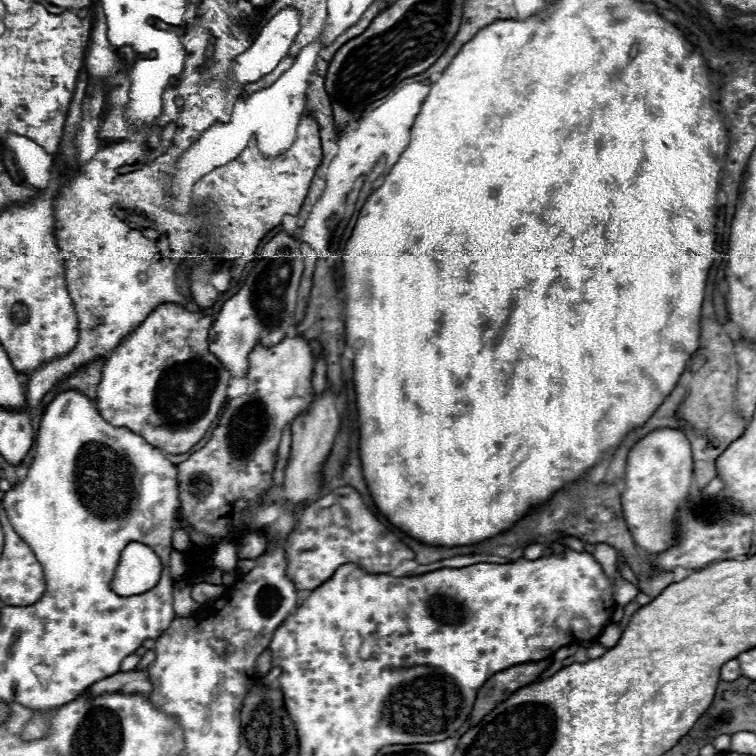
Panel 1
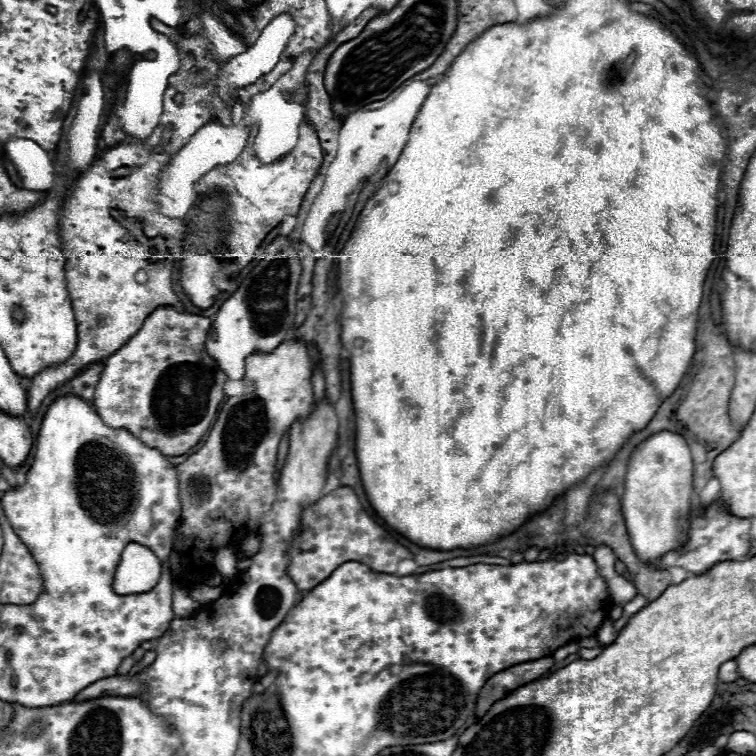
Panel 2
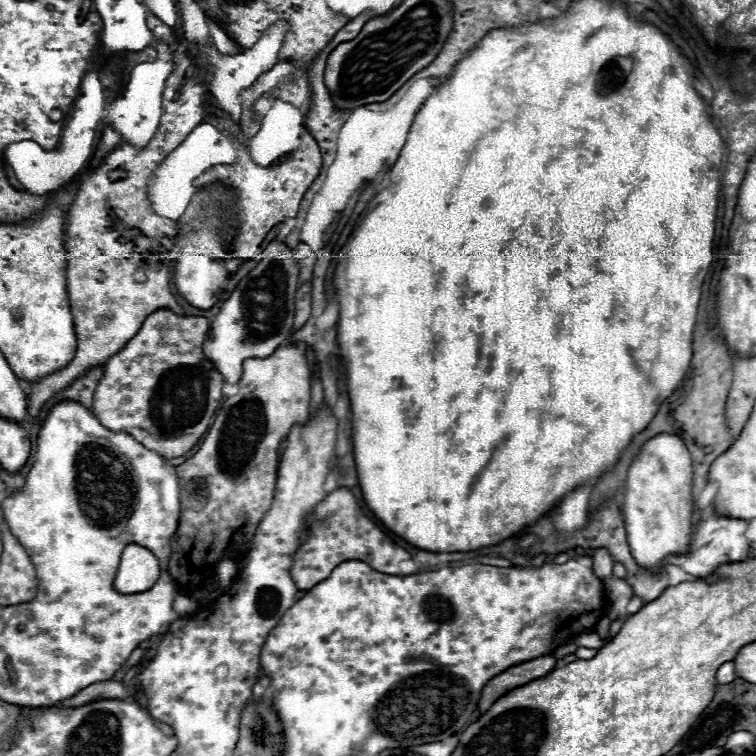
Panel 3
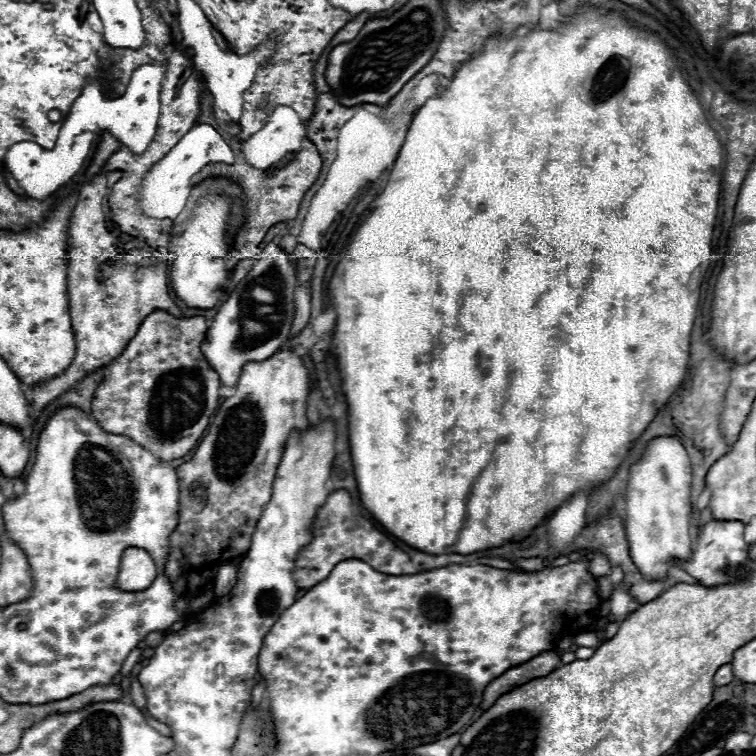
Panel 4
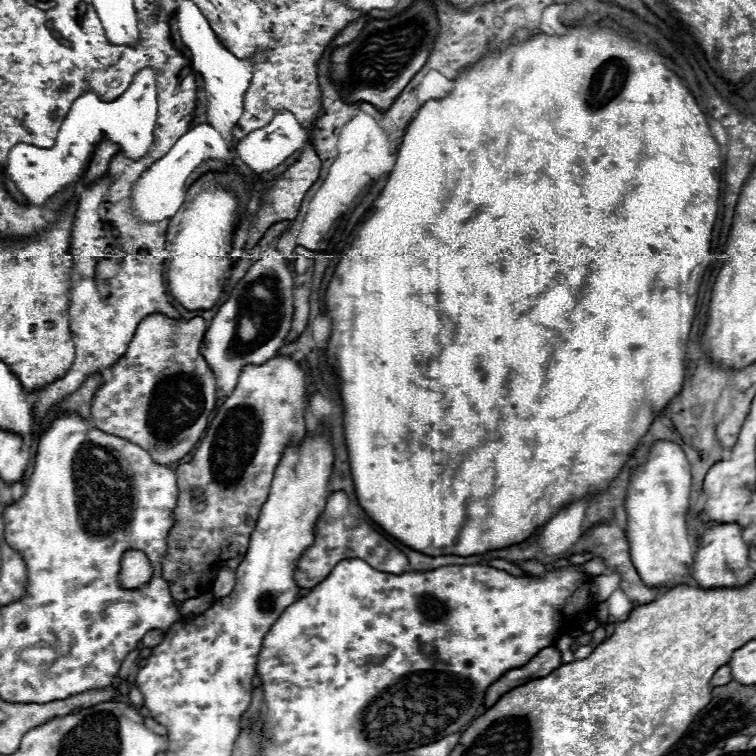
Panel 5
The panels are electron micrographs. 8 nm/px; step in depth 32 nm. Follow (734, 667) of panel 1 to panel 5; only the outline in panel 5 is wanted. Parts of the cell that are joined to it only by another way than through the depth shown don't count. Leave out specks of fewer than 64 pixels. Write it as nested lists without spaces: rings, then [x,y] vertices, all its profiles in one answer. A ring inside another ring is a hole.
[[[726,664],[726,666],[720,666],[720,668],[716,670],[716,674],[712,676],[710,684],[712,684],[712,686],[720,686],[720,684],[728,684],[730,680],[732,680],[732,676],[730,676],[730,668],[728,668],[728,664]]]

